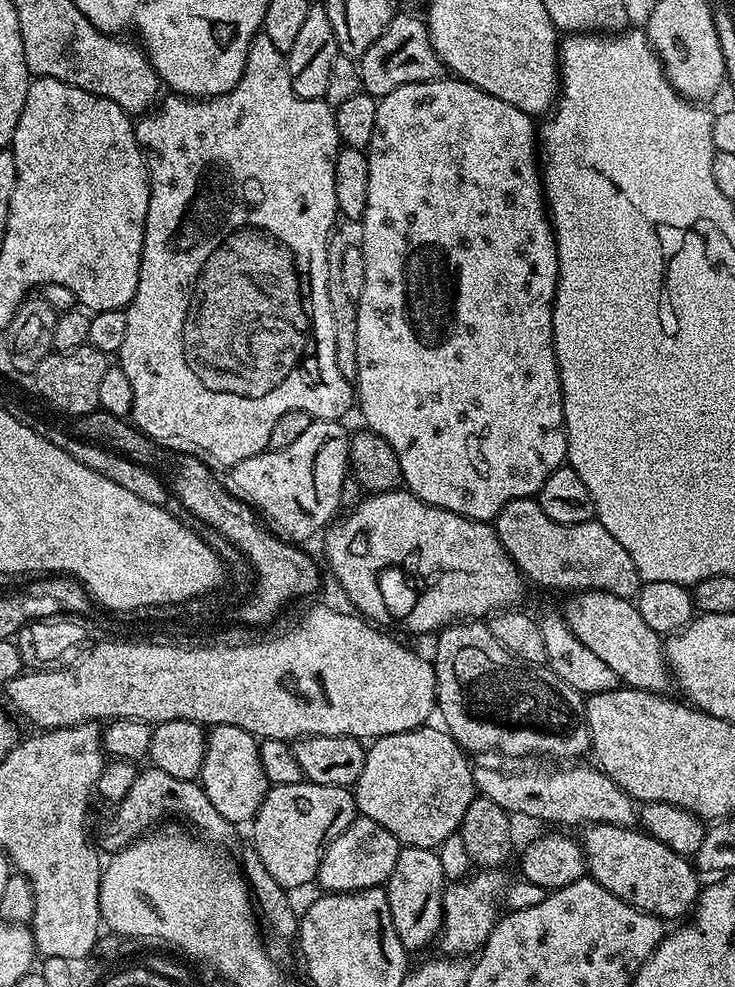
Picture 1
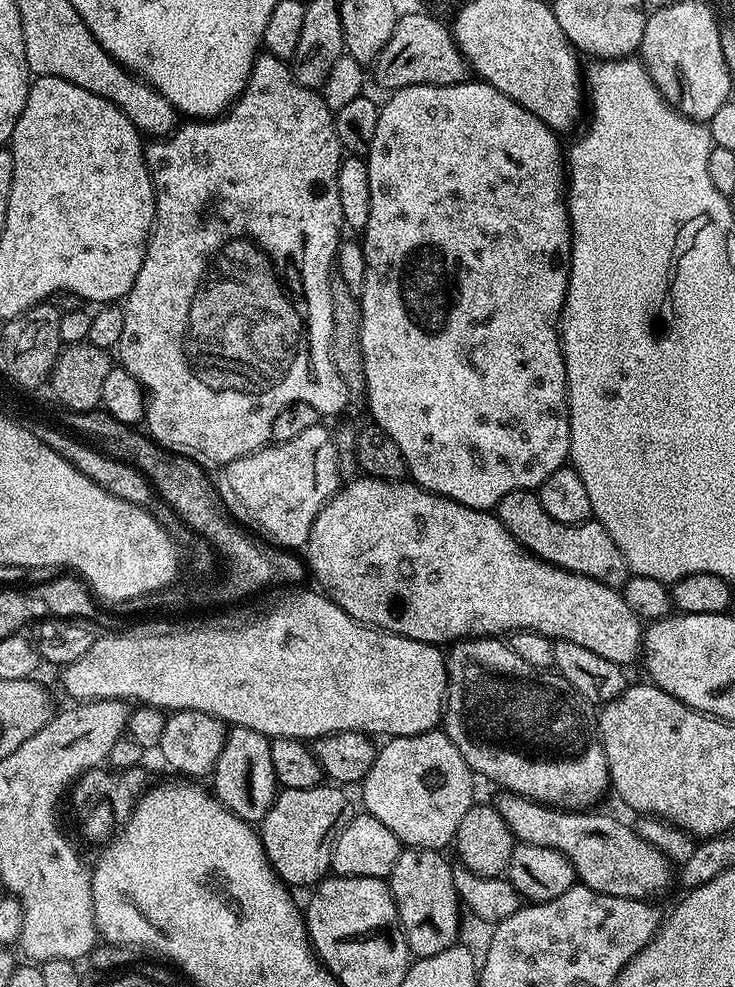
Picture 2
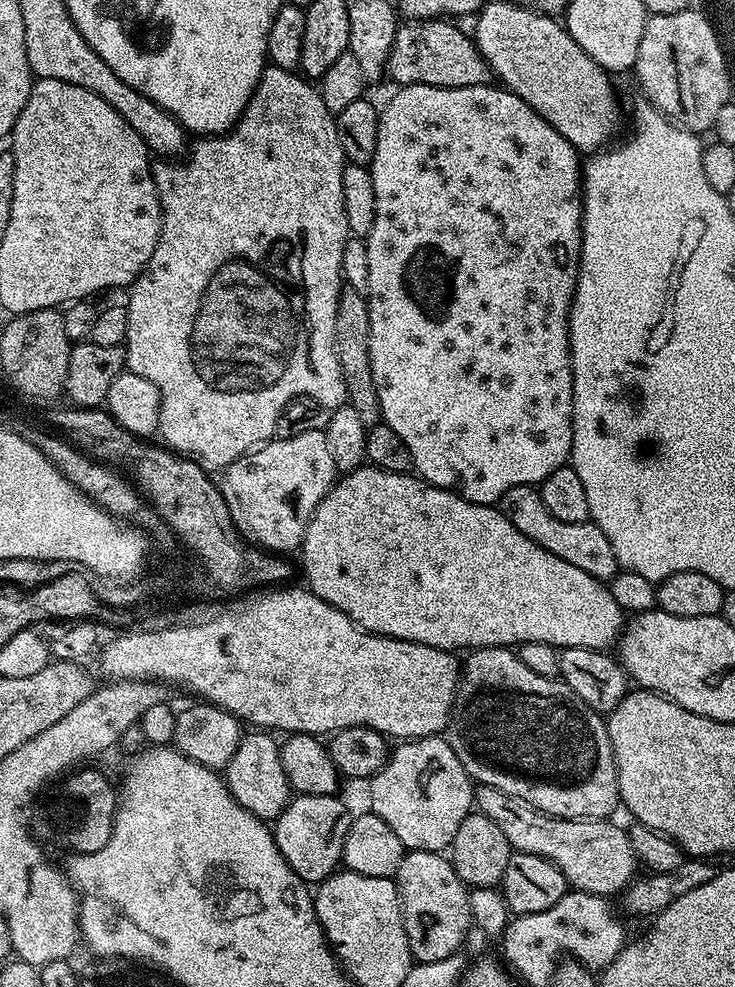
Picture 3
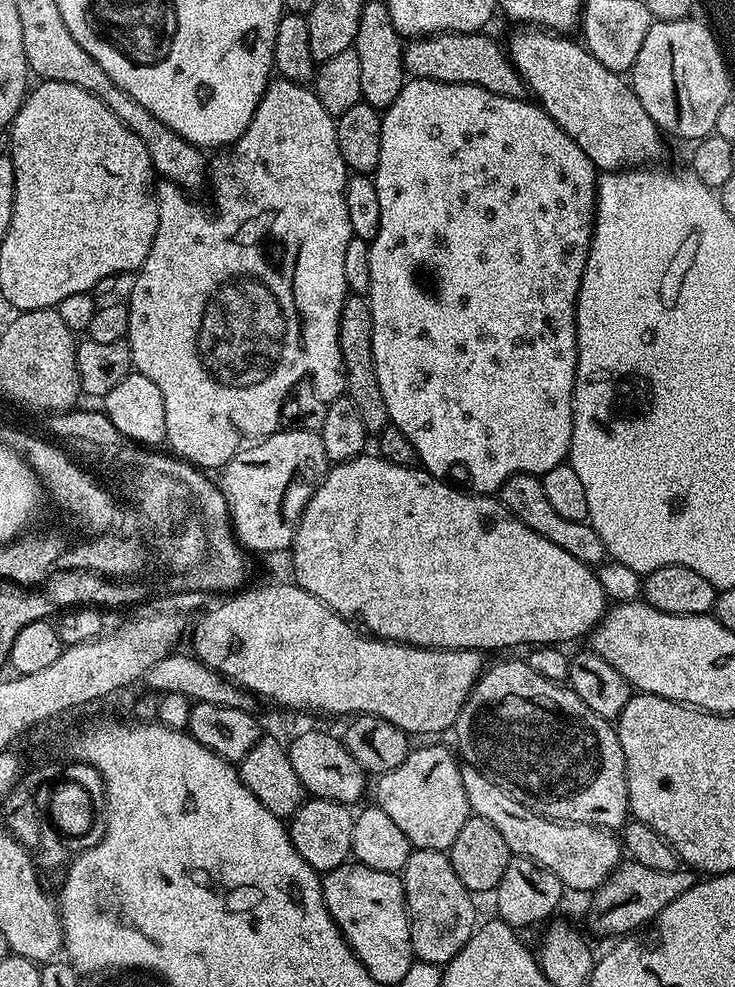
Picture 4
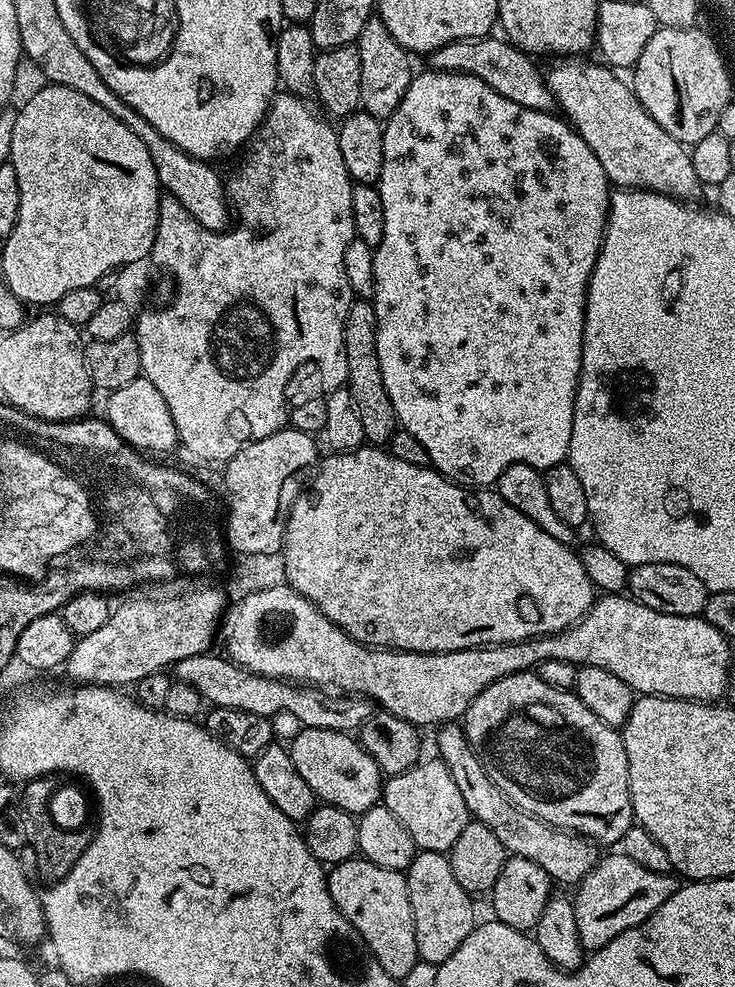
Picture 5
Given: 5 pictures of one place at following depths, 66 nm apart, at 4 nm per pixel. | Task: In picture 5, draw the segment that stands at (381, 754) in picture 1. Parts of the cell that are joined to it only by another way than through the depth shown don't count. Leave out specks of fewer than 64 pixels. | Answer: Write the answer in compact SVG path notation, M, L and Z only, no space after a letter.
M439 758L421 759L410 770L387 777L382 784L382 802L406 826L406 834L414 838L417 849L426 852L451 852L458 834L470 822L462 790L458 790L458 782L450 778L450 770Z

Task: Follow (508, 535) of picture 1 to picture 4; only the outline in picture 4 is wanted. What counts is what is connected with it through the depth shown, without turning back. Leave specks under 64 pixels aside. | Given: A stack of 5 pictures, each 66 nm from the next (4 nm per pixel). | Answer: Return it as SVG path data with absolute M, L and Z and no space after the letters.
M525 472L512 476L500 487L498 499L501 504L506 506L506 510L510 510L510 514L514 514L514 518L518 518L526 526L530 526L530 530L534 530L542 538L554 542L554 546L562 546L562 550L566 550L566 554L574 554L574 558L578 558L583 564L589 566L599 566L605 563L606 553L602 538L598 538L598 534L593 530L591 524L570 522L566 518L562 518L562 514L556 513L550 507L549 500L546 499L540 477L531 476Z

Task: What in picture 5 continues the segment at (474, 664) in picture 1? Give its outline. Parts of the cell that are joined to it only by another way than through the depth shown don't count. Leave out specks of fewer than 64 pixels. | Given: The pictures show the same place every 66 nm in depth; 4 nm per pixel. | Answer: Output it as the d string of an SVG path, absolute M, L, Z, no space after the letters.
M535 671L510 674L504 678L498 678L498 680L490 686L486 686L486 690L482 690L482 694L478 694L478 698L474 698L470 703L468 703L468 709L464 711L462 717L462 727L466 734L466 738L470 742L470 746L475 750L476 756L482 762L482 766L486 770L486 774L490 774L490 778L494 783L496 783L498 790L502 790L502 794L506 794L506 798L513 800L513 802L517 804L523 812L529 812L529 814L534 818L538 818L542 822L549 824L551 828L563 828L565 832L574 832L578 836L586 836L589 840L600 846L603 846L603 844L612 844L608 846L619 845L620 839L626 834L626 830L633 827L634 817L632 814L632 803L630 802L630 770L628 769L628 759L626 758L626 746L624 745L623 735L621 735L617 729L606 726L606 722L602 722L602 718L598 718L598 714L590 714L590 710L586 710L584 703L576 697L575 691L564 691L562 689L555 688L552 685L548 685L542 680L542 678L537 676Z

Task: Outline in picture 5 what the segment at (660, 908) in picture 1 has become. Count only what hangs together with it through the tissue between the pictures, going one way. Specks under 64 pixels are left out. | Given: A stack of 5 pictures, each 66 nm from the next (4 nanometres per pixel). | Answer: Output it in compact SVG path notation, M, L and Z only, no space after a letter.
M459 723L441 724L437 732L440 732L436 736L439 759L450 770L450 778L458 782L458 790L462 790L462 799L466 802L469 817L475 823L490 826L490 831L498 838L498 842L502 842L505 853L530 858L530 862L542 866L548 879L557 885L575 886L586 874L590 874L598 859L598 848L593 841L574 832L565 832L563 828L551 828L549 824L534 818L529 812L523 812L513 800L506 798L506 794L502 794L502 790L498 790L496 783L490 778L490 774L486 774Z

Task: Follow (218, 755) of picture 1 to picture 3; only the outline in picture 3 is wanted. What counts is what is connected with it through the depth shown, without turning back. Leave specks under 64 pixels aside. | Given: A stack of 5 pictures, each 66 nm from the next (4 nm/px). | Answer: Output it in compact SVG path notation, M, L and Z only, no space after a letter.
M268 730L245 731L238 750L234 750L234 756L222 772L224 783L227 784L233 798L243 808L250 810L250 814L265 822L275 821L293 795L292 787L286 778L286 770L282 770L280 744L275 738L277 739Z

